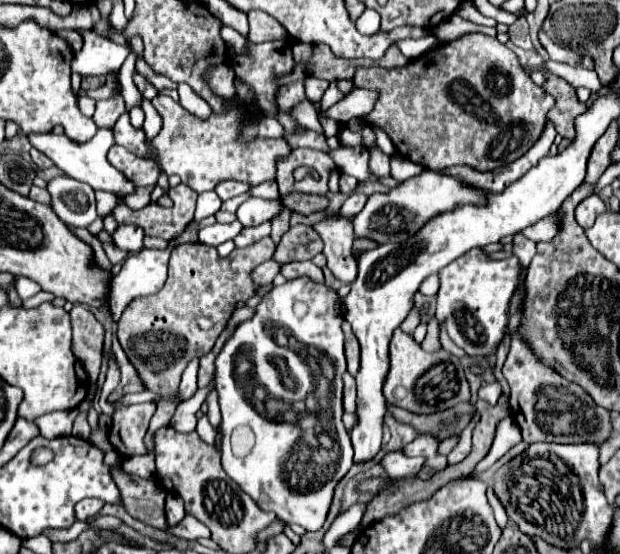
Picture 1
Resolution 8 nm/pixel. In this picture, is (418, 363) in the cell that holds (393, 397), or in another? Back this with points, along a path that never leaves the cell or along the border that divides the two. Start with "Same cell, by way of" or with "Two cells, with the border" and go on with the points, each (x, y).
Same cell, by way of (404, 392)

